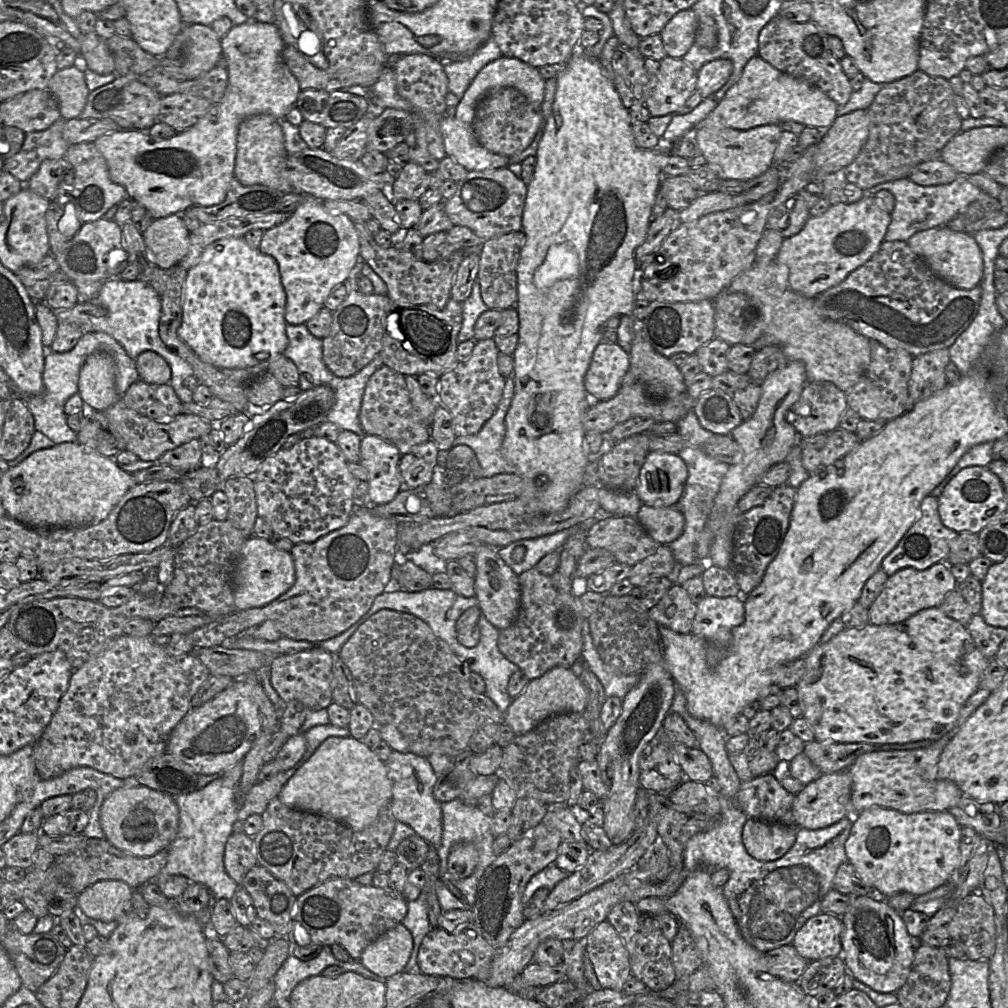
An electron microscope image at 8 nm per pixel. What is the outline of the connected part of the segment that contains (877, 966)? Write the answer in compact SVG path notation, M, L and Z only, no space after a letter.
M877 893L873 894L874 897L868 895L851 897L851 904L848 911L841 917L843 923L843 932L841 934L841 943L842 943L842 958L846 964L848 973L850 973L854 979L861 981L863 984L867 985L871 989L880 992L880 993L896 993L906 982L911 966L914 960L915 949L916 949L916 940L913 939L907 932L904 920L901 917L901 914L894 911L884 900L876 901L873 898L878 898Z

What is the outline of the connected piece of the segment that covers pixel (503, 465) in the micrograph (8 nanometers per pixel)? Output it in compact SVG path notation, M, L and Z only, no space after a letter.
M513 375L505 378L505 387L501 400L493 415L473 435L455 437L453 446L467 445L475 453L481 466L482 478L513 472L512 465L502 453L505 437L505 416L510 408L514 393Z

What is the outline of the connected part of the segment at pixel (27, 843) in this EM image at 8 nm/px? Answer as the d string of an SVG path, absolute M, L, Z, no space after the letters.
M17 833L2 847L7 867L29 870L33 867L34 853L37 850L38 834Z

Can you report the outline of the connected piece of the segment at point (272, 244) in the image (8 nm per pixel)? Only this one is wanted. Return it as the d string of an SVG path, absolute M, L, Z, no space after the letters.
M312 196L305 197L302 204L283 223L265 230L259 251L272 256L278 263L281 283L286 293L285 321L288 324L305 324L315 316L332 290L343 284L360 260L360 244L354 222L345 214L332 214L323 202Z

